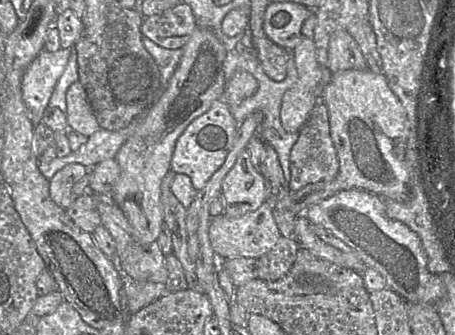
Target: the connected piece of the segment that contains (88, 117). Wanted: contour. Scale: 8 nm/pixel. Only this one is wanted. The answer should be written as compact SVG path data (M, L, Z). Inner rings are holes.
M80 82L73 83L66 92L67 124L69 130L86 137L100 130L97 119L91 108L87 94Z

